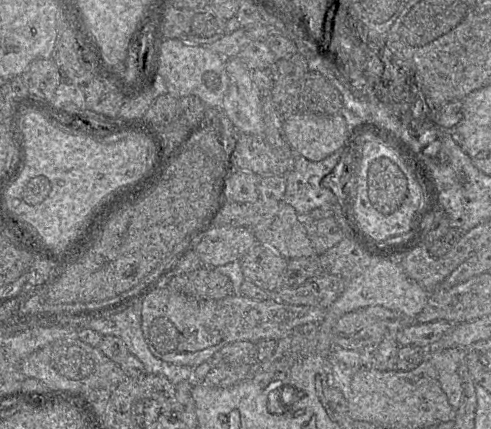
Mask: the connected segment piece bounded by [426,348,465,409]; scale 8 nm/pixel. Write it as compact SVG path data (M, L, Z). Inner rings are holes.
M426 350L427 358L436 369L440 386L454 409L459 408L463 394L458 368L464 361L464 350Z

